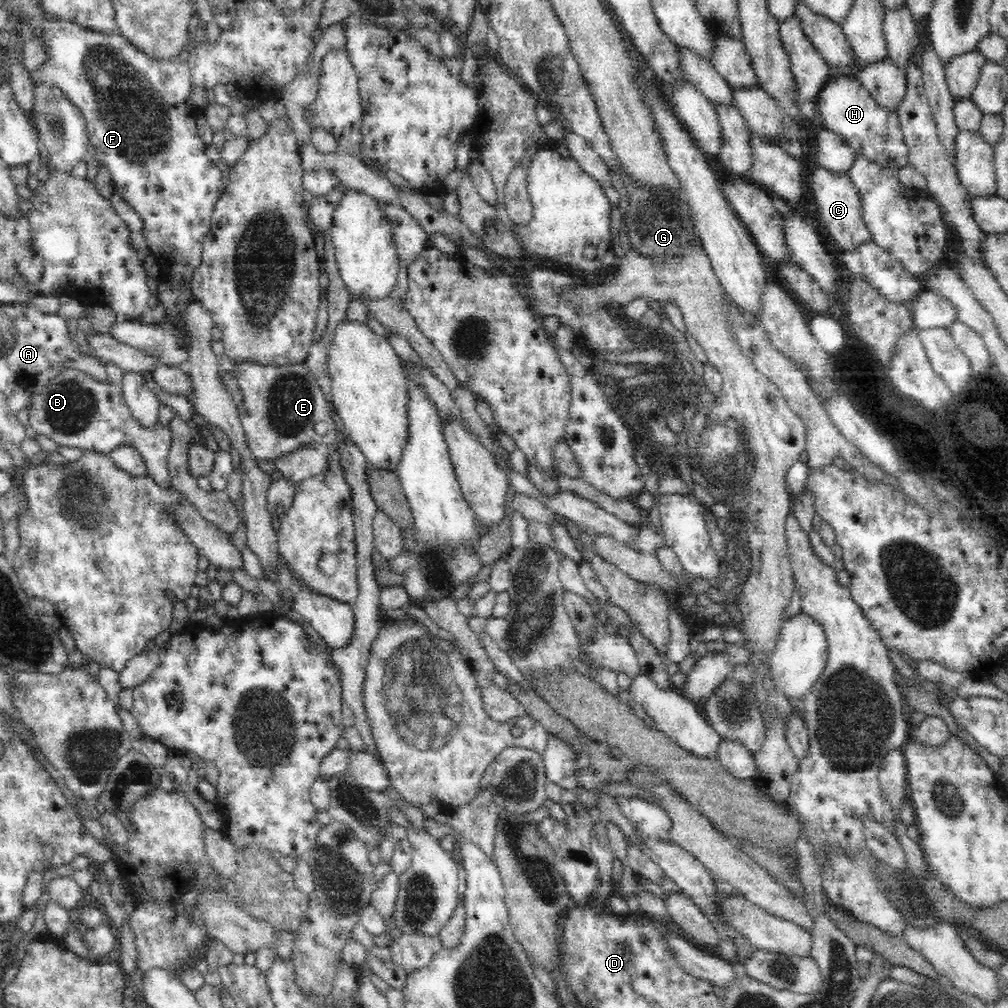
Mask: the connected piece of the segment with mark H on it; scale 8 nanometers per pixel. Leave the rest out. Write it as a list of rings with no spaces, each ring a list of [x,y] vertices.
[[[840,75],[829,79],[818,90],[808,110],[811,113],[818,112],[823,128],[840,136],[842,144],[856,154],[893,170],[907,164],[908,147],[903,139],[898,115],[895,111],[876,105],[876,101],[851,76]]]

